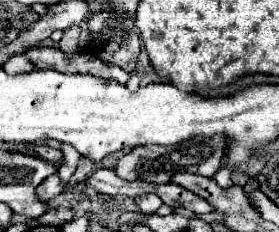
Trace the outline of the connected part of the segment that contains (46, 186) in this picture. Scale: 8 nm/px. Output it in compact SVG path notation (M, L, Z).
M58 174L48 176L48 178L46 178L38 188L36 188L36 196L38 196L40 200L44 200L44 202L56 198L56 196L62 194L62 192L64 192L64 184L60 182Z

